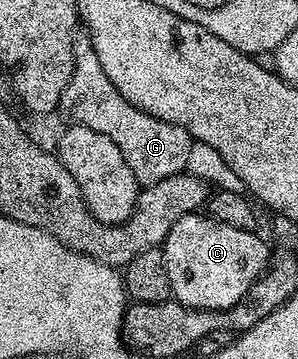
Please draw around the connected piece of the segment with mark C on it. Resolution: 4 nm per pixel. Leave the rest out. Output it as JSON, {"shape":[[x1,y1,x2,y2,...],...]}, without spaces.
{"shape":[[201,211,183,215,171,227,163,246,172,300,203,311,235,307,269,267,271,252,257,235,251,229,219,223]]}

